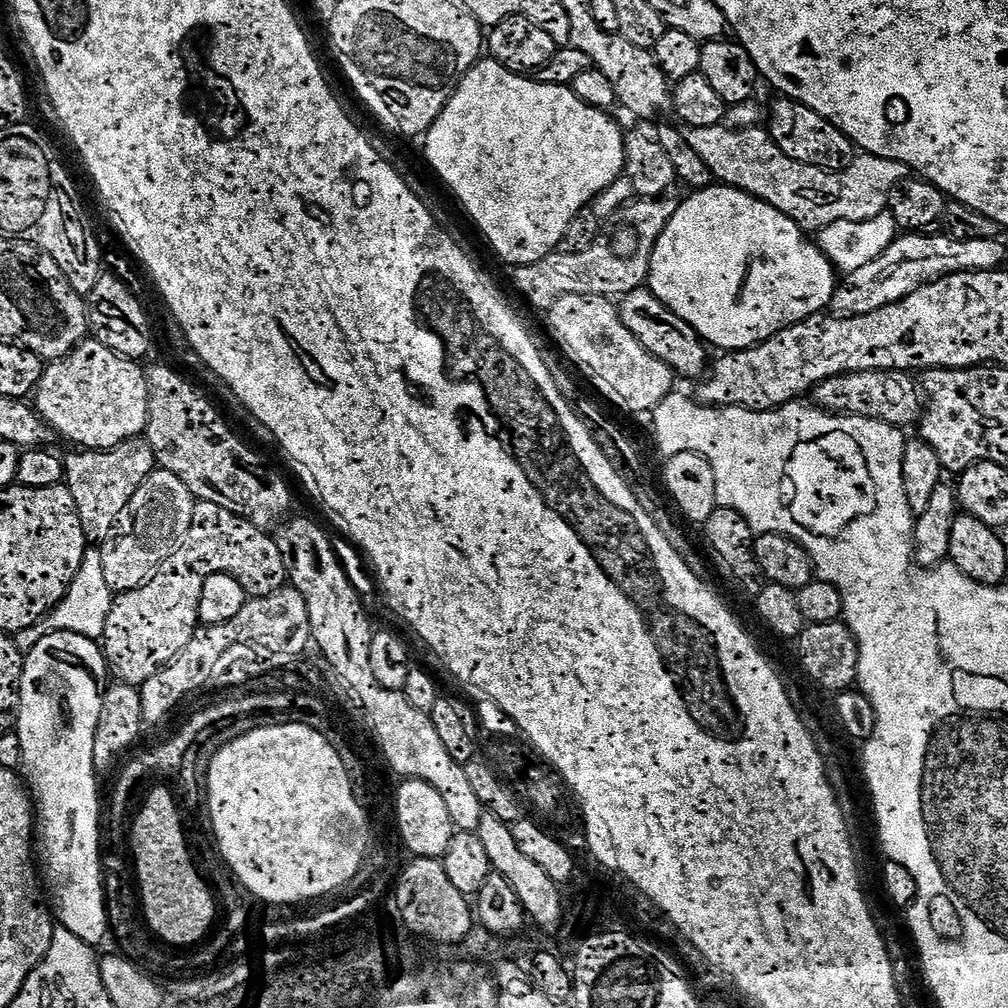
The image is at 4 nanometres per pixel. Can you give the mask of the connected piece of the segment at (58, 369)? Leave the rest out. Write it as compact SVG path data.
M95 338L85 339L83 344L79 344L69 356L64 356L60 360L53 360L45 367L42 378L38 382L34 393L34 407L41 420L52 429L57 437L65 436L72 443L72 446L79 446L84 450L99 450L101 448L113 448L127 440L137 439L147 429L148 426L148 377L145 369L137 361L129 360L126 356L119 356L114 350L102 346Z

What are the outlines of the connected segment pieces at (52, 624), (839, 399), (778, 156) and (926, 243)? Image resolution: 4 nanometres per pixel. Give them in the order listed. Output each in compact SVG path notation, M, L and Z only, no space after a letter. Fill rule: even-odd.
M85 547L82 566L71 584L68 585L68 593L56 603L55 608L44 619L26 630L15 633L16 649L20 653L26 654L30 650L34 650L34 646L43 636L49 636L52 632L77 632L86 638L99 641L106 630L106 618L112 609L113 599L114 593L110 590L110 586L106 586L106 577L102 571L100 548Z
M848 372L816 385L810 393L810 400L815 407L826 412L865 416L904 430L907 424L915 425L919 421L925 406L921 385L912 380L915 379L906 372Z
M715 124L701 128L685 127L683 134L721 185L757 196L805 230L819 230L830 226L830 222L866 222L882 214L887 209L890 190L910 176L906 165L867 154L857 155L841 172L806 166L806 162L782 154L780 147L760 126L730 128Z
M900 234L896 241L891 244L884 253L874 262L869 262L866 266L861 266L858 270L847 273L837 283L836 293L832 295L831 311L837 316L861 316L870 314L887 304L898 302L906 298L914 290L918 290L923 284L931 284L934 280L940 280L944 276L949 276L955 272L994 272L1001 267L1004 260L1003 239L978 238L970 242L958 242L954 238L943 234Z

